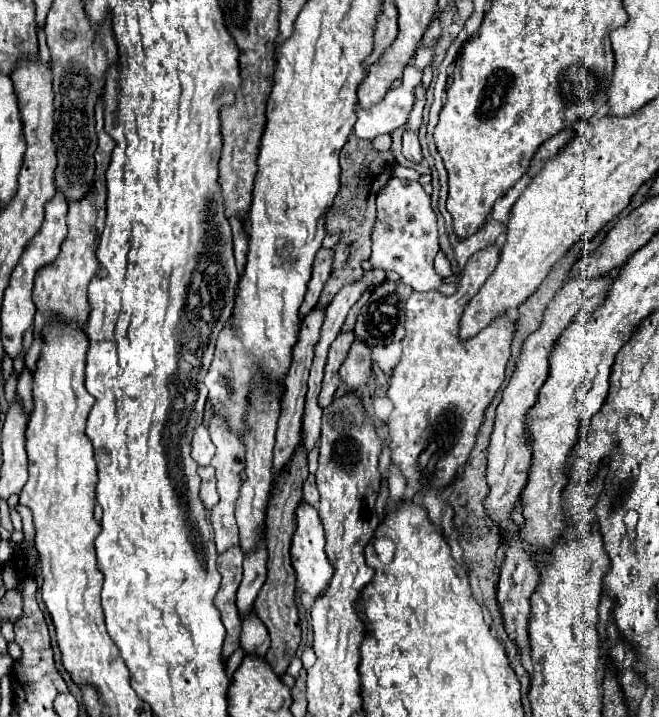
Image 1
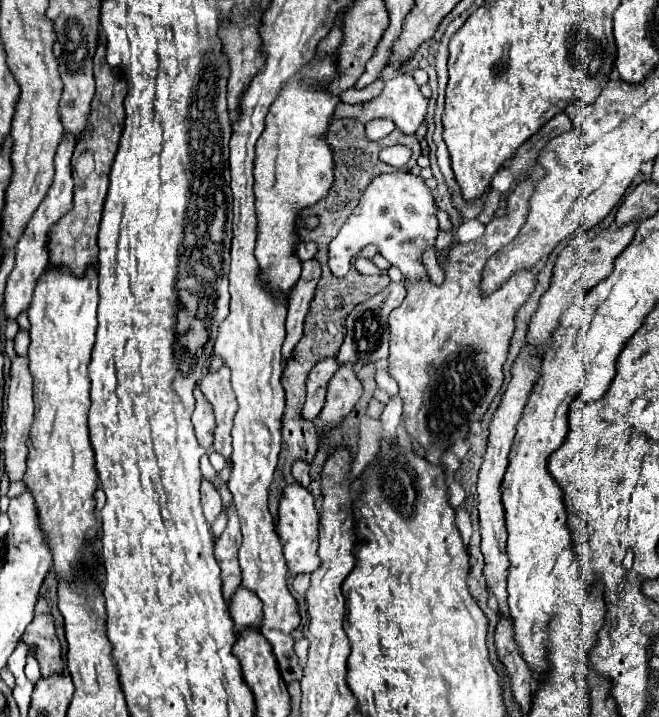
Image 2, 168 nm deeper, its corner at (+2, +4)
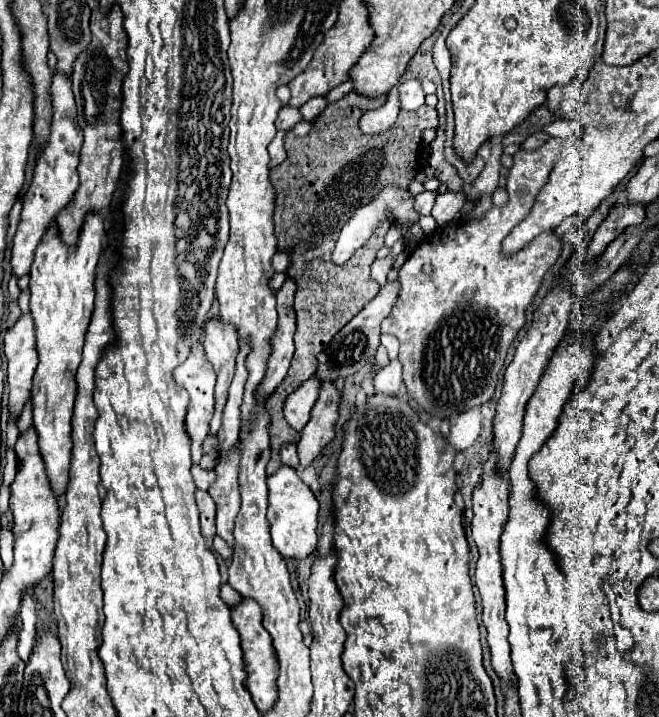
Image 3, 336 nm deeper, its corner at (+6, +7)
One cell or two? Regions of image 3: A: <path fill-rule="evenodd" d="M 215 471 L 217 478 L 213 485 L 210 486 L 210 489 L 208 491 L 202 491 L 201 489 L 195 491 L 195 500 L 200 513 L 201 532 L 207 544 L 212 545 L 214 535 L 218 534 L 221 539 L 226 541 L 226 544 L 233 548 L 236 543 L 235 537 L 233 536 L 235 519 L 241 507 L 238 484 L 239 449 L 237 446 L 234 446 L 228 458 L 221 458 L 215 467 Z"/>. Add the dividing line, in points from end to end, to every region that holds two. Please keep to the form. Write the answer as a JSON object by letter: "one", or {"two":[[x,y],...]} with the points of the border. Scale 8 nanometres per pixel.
{"A":{"two":[[208,491],[215,504],[214,525],[216,533]]}}

